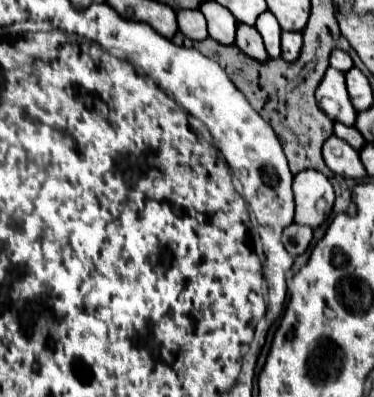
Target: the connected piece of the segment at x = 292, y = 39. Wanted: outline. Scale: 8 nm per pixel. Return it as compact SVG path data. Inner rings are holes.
M281 33L281 57L285 61L295 61L301 51L301 33Z

